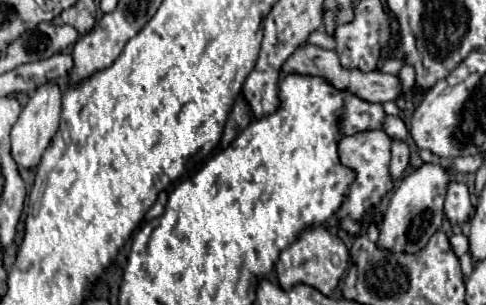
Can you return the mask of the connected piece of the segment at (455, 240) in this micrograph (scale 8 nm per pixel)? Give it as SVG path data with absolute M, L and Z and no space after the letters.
M463 233L453 235L453 237L451 237L451 249L453 249L453 253L455 253L457 257L465 255L465 253L469 251L469 239L467 239Z

